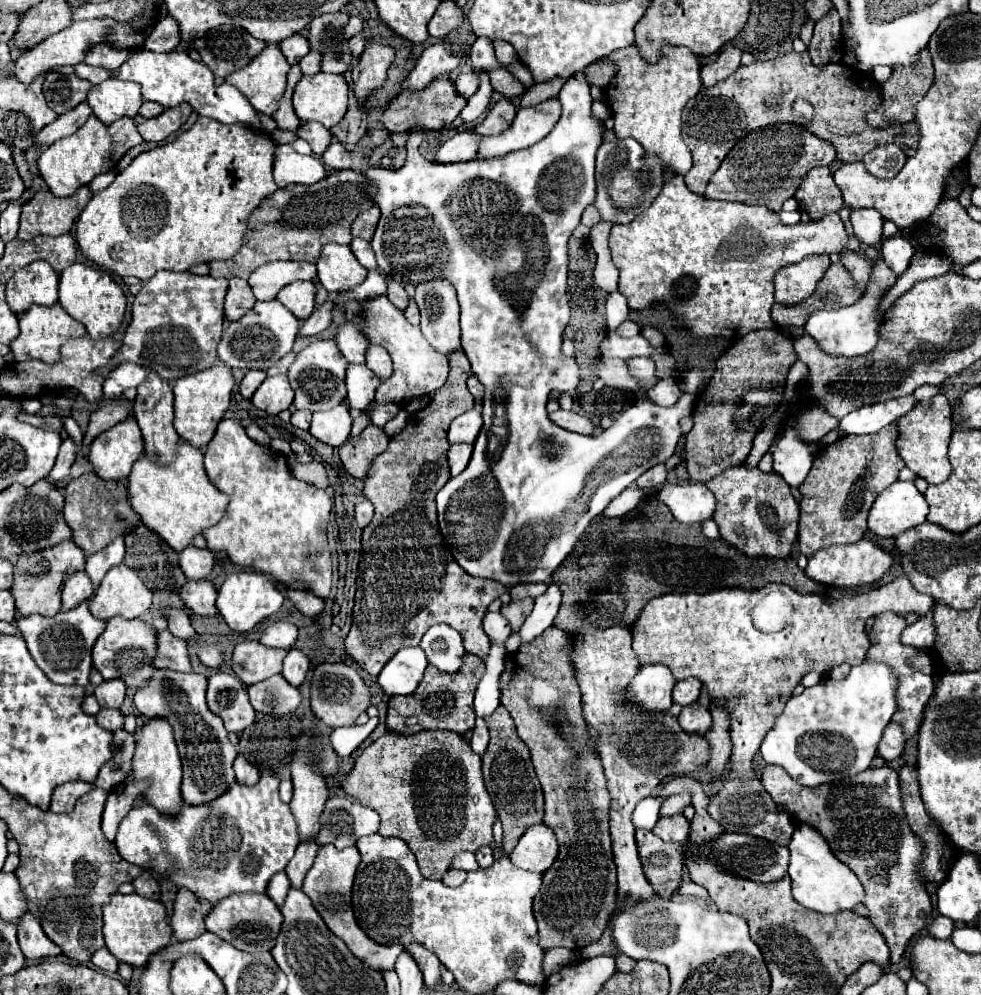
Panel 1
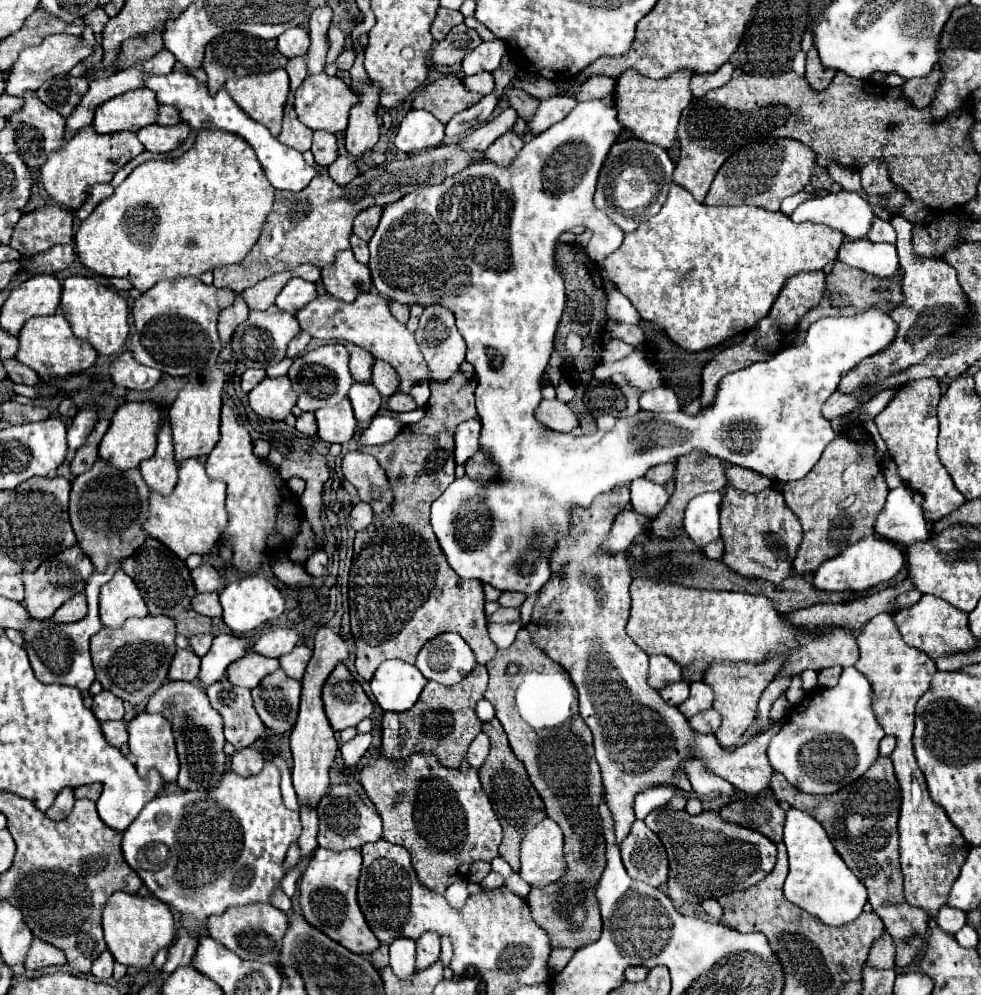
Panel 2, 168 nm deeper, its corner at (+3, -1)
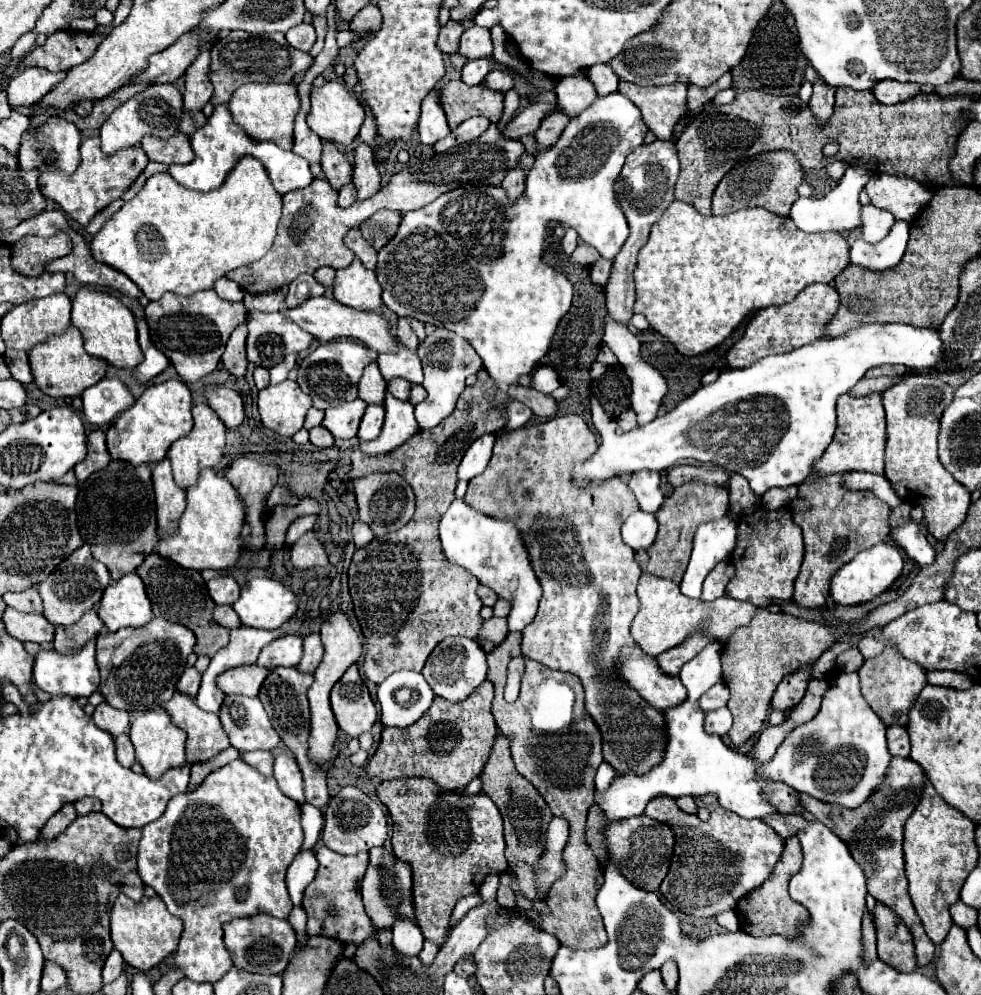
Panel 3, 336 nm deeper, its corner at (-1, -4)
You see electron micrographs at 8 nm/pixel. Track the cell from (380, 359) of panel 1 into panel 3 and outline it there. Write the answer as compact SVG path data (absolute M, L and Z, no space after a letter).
M394 377L394 379L388 381L388 393L392 393L396 399L402 399L402 401L408 399L408 395L410 395L410 387L412 387L412 385L410 385L406 379L398 379L398 377Z

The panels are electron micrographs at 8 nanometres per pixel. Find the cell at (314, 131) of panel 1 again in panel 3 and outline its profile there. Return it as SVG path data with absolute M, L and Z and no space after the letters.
M324 141L322 161L320 163L322 163L322 171L324 171L326 179L328 179L328 183L334 189L340 189L342 185L352 181L352 165L344 157L344 153L336 147L336 143Z

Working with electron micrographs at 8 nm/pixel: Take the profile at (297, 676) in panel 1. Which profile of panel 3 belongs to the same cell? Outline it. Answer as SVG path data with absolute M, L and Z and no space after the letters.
M312 633L312 635L304 637L304 655L302 655L300 663L296 665L296 671L314 673L322 655L324 655L324 649L322 649L322 643L320 643L320 635Z

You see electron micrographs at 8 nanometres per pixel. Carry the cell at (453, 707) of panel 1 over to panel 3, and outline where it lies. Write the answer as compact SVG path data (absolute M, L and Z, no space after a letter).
M486 679L470 697L460 703L434 697L432 709L428 709L428 713L424 713L424 717L420 717L420 721L408 729L384 727L380 747L366 765L366 775L378 779L428 777L442 789L462 791L474 777L482 773L498 733L494 715L490 713L492 699L494 685Z

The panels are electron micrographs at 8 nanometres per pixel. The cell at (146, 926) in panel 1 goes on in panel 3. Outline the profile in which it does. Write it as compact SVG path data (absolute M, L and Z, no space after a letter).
M120 895L114 901L110 913L110 933L114 949L118 949L128 965L138 971L150 971L154 965L162 963L178 947L182 935L182 921L166 911L166 905L158 897L144 897L142 901L132 901L126 895Z

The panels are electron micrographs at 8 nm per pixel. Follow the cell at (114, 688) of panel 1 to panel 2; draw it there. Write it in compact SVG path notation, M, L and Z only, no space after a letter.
M104 690L104 692L100 692L100 694L94 696L92 712L96 714L96 718L100 722L106 722L106 720L122 720L122 716L124 716L124 704L112 692L106 692Z

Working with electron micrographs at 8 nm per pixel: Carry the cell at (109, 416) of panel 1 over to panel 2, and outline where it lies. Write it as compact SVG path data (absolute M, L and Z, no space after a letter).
M98 420L96 428L94 428L94 430L92 430L92 434L88 436L86 444L84 444L84 446L80 446L80 448L76 450L76 454L74 454L72 462L70 462L70 470L72 470L72 474L74 474L74 476L78 476L78 474L86 472L86 470L88 470L88 468L98 460L98 444L100 444L102 436L106 434L108 426L110 426L110 422L108 422L108 420Z

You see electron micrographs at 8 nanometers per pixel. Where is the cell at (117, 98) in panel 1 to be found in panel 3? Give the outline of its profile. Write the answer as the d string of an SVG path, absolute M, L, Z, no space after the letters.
M166 83L166 85L150 85L144 91L136 93L128 101L124 101L120 107L116 107L110 117L100 127L100 139L102 139L102 151L112 155L126 147L134 147L142 141L144 135L156 135L156 137L172 137L178 133L178 123L182 115L182 95L180 91Z

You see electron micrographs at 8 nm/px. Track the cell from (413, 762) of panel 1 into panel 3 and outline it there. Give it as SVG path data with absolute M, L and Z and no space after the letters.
M426 777L410 779L392 779L382 781L376 789L378 799L388 807L392 817L392 849L394 855L408 861L412 867L414 879L414 909L418 917L418 927L422 929L428 941L444 945L448 937L448 921L456 901L468 893L476 893L480 883L490 873L504 873L508 869L504 857L504 835L502 835L502 817L494 801L486 793L464 795L460 791L446 791L438 785L432 785Z

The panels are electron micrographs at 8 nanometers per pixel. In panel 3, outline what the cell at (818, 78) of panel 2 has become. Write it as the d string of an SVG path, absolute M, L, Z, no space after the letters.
M818 77L814 81L814 93L812 93L812 99L810 99L810 107L814 111L814 117L820 121L820 123L826 123L832 115L832 109L834 109L834 93L836 89L832 89L830 85L824 83L822 77Z

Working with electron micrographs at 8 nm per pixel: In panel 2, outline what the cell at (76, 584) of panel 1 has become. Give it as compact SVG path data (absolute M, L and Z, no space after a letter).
M76 594L76 598L64 602L64 606L60 606L60 610L56 610L56 614L52 616L52 622L64 624L64 622L78 622L86 616L86 596L84 594Z

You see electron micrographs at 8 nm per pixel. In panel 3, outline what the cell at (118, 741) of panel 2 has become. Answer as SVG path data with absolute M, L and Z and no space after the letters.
M122 733L120 737L114 737L114 743L116 743L116 757L118 757L120 765L130 767L134 763L134 747L130 743L128 733Z

